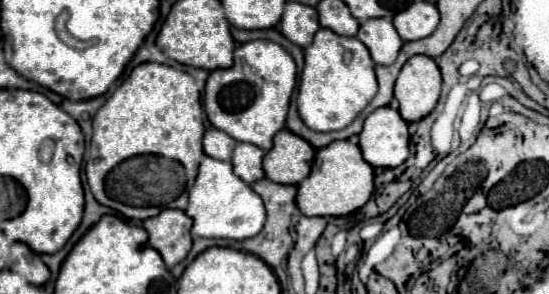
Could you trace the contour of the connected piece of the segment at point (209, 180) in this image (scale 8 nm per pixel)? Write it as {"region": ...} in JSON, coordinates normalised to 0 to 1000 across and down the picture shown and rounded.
{"region":[[[370,534],[355,629],[344,650],[344,697],[337,724],[352,745],[352,806],[384,813],[454,813],[479,779],[483,704],[475,670],[428,588],[417,548],[388,548],[388,534]]]}

